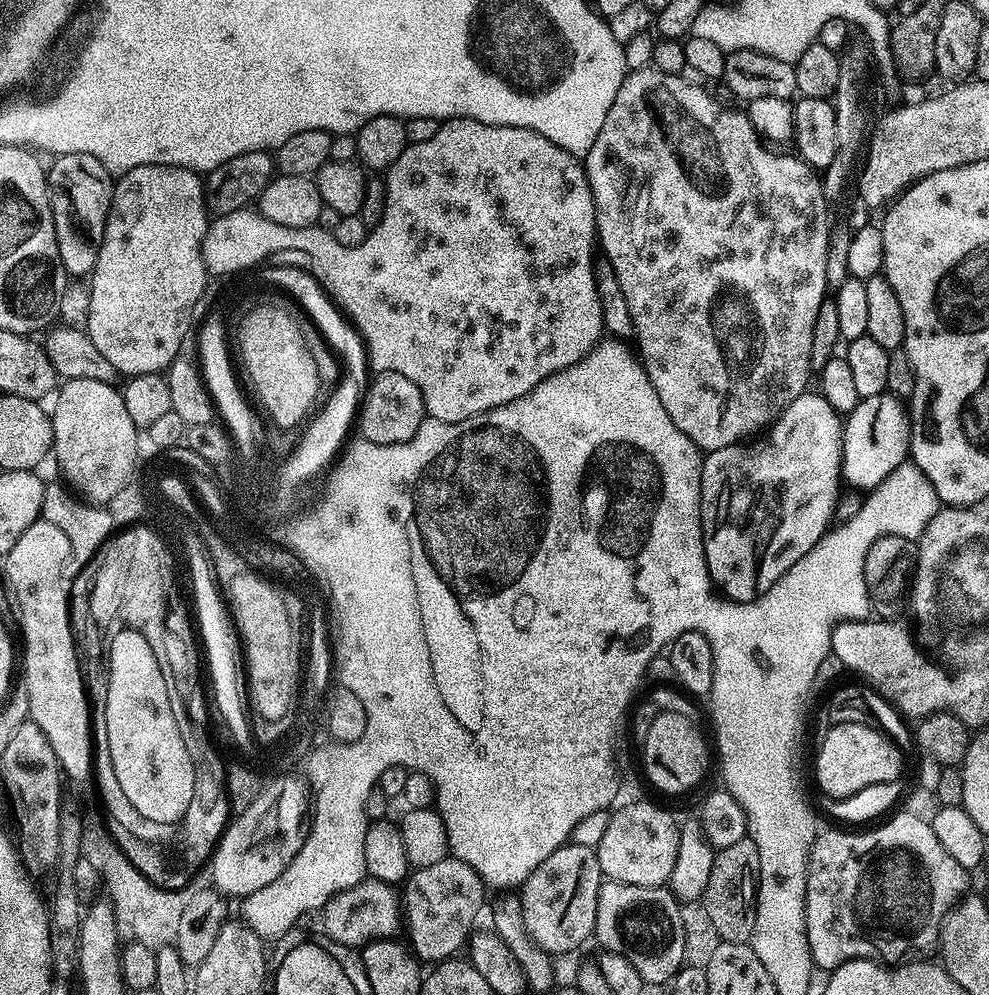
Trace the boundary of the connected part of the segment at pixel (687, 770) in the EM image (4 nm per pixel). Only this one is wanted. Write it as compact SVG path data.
M660 712L654 718L654 722L650 722L650 730L646 734L646 738L642 742L642 748L644 748L644 772L648 775L648 780L653 784L654 787L657 788L660 792L688 792L692 787L695 786L696 783L699 782L700 779L704 776L704 767L708 764L708 748L710 752L710 744L704 741L704 736L699 732L698 729L695 728L696 725L694 720L690 717L684 717L682 714L676 713L668 713L668 712Z

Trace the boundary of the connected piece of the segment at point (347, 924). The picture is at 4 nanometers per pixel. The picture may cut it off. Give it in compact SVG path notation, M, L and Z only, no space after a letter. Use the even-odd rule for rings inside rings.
M365 878L355 887L348 888L329 900L322 910L323 916L323 935L327 939L337 940L339 944L360 946L371 938L395 937L396 927L399 929L402 924L402 904L395 887Z

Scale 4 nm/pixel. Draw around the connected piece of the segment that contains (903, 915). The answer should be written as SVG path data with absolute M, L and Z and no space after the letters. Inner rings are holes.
M901 810L897 816L891 816L872 826L877 828L872 828L869 832L839 832L836 828L830 829L829 832L817 831L816 841L808 852L806 878L806 934L810 942L812 962L817 969L831 970L847 960L875 960L885 966L896 966L909 958L919 957L916 956L919 952L926 951L931 944L933 947L939 941L942 914L947 913L961 893L967 889L964 887L968 884L969 869L958 866L958 862L954 862L954 858L950 858L950 854L942 850L942 842L938 842L938 834L934 834L931 823L925 817L915 816L913 812L907 810Z

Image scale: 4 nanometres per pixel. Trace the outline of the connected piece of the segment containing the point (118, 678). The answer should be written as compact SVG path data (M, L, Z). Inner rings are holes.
M123 633L112 639L112 693L108 694L108 736L112 740L112 760L116 760L116 772L124 792L132 796L138 814L162 817L180 810L192 796L193 753L189 743L180 744L186 738L181 724L172 724L172 712L168 712L168 696L164 696L164 680L160 680L160 668L152 660L153 641L142 634Z

